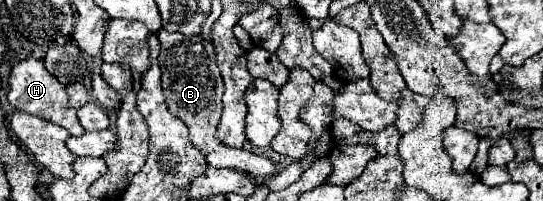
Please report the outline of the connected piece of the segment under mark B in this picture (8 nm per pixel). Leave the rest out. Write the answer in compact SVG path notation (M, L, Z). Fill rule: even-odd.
M161 29L157 33L161 41L161 55L159 55L159 67L163 71L161 85L163 93L167 97L169 111L183 119L191 133L191 143L197 145L197 149L205 155L207 163L215 169L237 169L253 179L265 179L273 173L277 173L277 165L267 159L265 155L255 155L245 149L231 149L215 139L215 127L221 117L221 95L223 95L223 79L219 75L215 49L211 41L205 41L201 35L181 35L181 33L169 33Z

